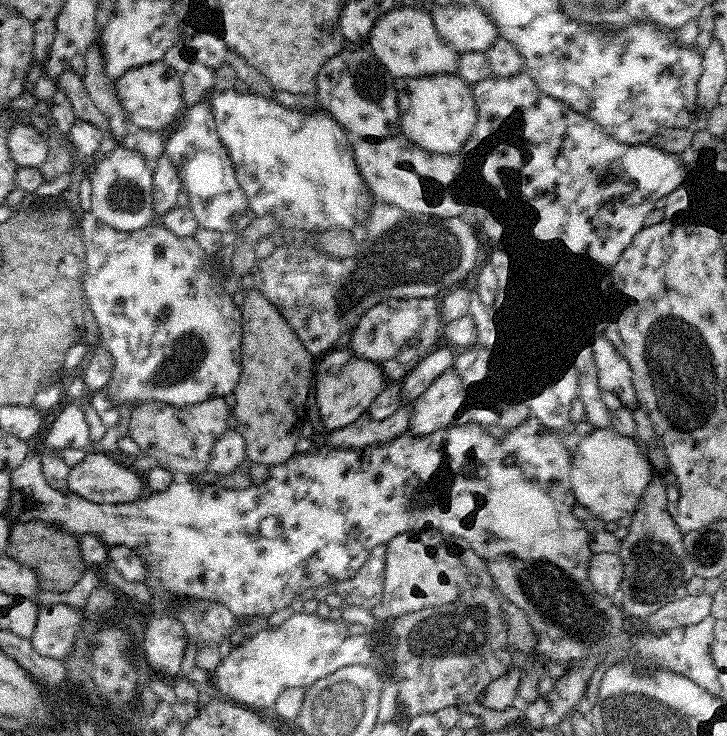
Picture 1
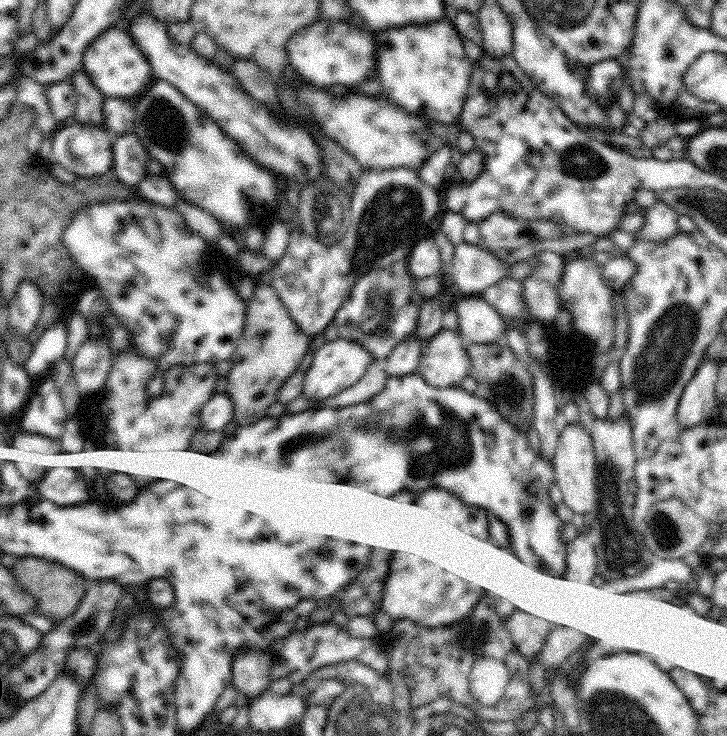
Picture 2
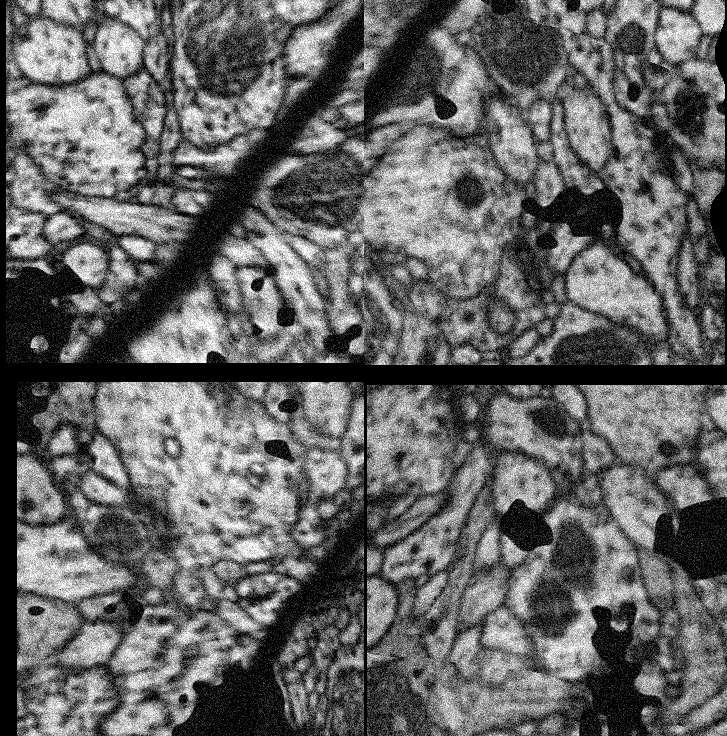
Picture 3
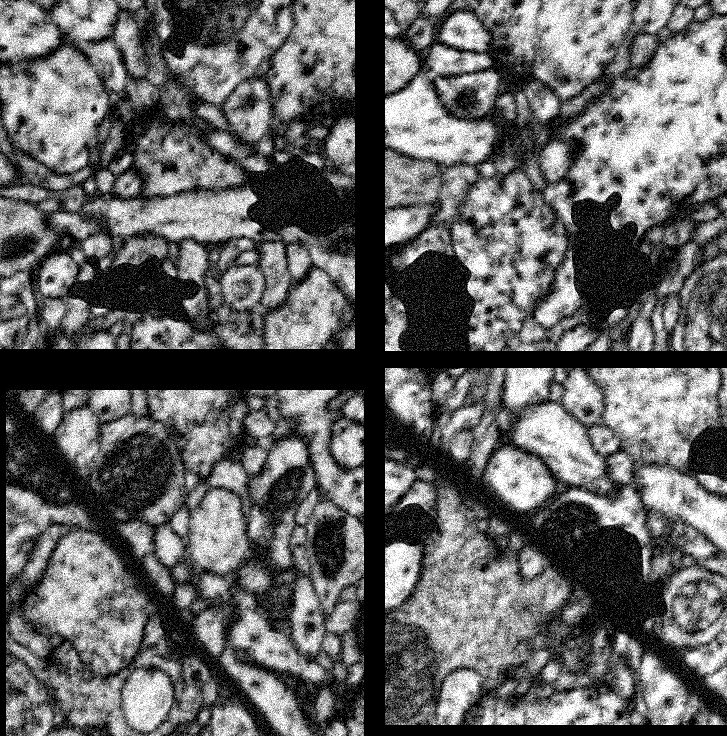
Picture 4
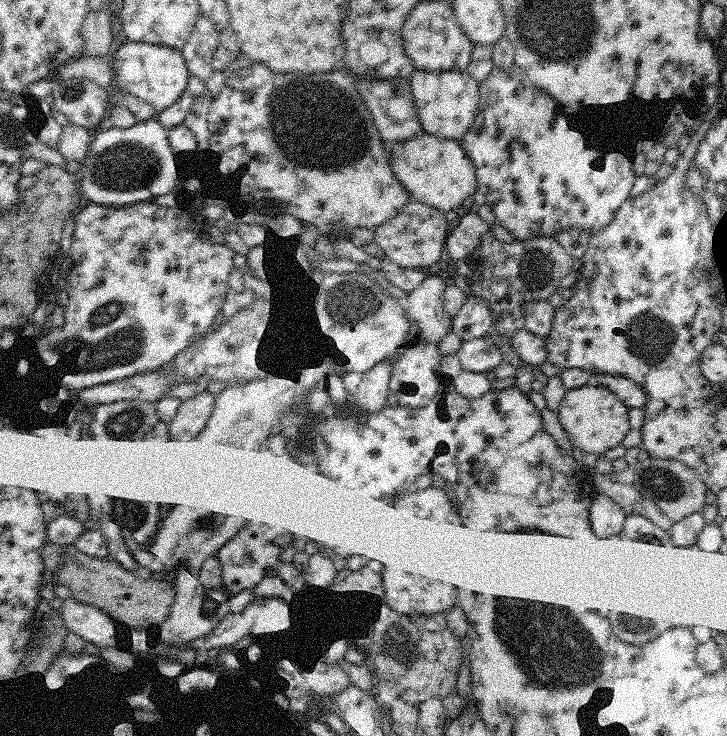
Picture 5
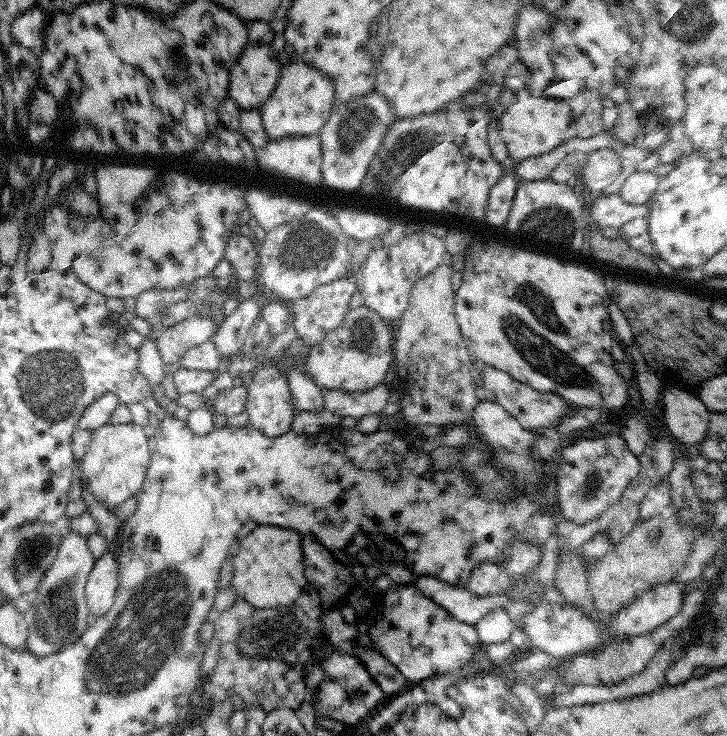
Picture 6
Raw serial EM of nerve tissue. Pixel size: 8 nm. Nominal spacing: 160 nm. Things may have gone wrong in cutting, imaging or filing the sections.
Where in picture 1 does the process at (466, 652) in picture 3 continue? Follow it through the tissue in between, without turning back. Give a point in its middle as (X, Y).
(167, 181)

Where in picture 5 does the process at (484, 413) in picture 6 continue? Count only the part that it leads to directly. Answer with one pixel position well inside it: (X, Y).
(193, 415)

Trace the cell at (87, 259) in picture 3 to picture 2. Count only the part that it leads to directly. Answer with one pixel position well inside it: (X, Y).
(425, 259)

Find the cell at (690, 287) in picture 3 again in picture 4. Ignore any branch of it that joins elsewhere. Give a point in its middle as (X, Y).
(306, 618)

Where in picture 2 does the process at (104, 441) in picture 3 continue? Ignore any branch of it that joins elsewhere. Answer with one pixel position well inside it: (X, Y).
(47, 414)

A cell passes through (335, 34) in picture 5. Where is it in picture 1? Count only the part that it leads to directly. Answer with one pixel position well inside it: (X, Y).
(286, 14)

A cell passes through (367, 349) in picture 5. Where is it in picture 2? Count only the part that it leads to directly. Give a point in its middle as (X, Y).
(339, 366)

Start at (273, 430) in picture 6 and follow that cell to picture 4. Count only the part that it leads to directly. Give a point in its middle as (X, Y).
(73, 446)

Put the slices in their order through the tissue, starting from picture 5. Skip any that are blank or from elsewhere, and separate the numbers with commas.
5, 6, 1, 2, 4, 3

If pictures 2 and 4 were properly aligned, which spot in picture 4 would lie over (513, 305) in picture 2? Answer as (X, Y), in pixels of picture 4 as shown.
(138, 339)

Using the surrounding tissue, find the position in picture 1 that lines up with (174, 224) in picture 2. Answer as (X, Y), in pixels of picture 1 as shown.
(182, 252)

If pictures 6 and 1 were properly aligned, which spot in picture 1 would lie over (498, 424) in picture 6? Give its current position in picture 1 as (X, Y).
(216, 461)

